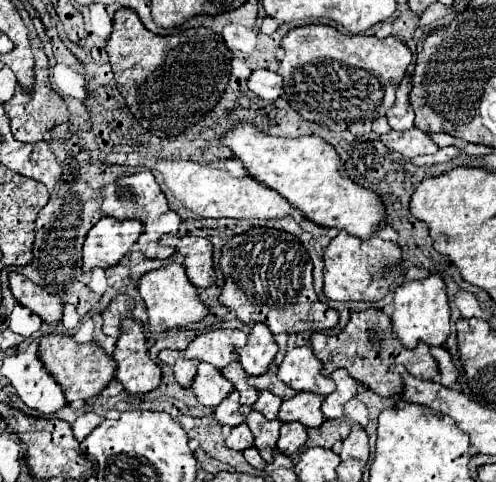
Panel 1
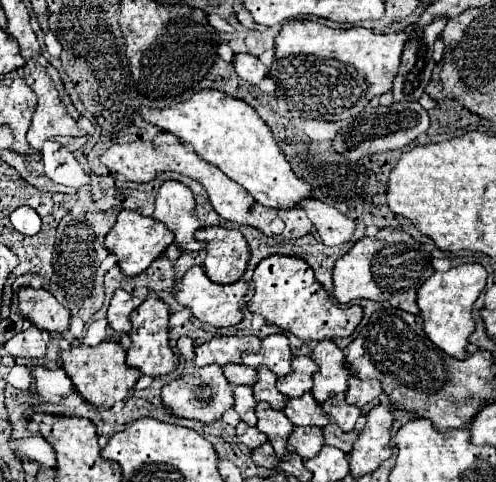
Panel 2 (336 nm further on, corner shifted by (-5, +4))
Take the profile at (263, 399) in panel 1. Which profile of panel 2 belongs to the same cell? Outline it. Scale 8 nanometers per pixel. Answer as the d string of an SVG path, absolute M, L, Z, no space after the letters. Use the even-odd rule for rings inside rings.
M303 394L299 398L287 400L283 414L295 424L295 426L327 426L329 418L325 418L325 412L321 406L313 400L311 394Z

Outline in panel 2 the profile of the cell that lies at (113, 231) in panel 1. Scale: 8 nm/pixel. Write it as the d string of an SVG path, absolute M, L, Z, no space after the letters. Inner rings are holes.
M123 210L111 232L105 236L105 248L119 258L117 264L125 276L137 276L139 272L143 272L171 242L173 232L169 232L165 224L133 210Z

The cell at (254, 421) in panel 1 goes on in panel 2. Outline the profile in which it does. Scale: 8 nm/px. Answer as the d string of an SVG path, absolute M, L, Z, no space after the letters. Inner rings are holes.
M259 402L257 404L257 428L267 434L269 444L273 446L277 456L285 454L285 442L293 430L293 424L289 422L289 418L281 412L281 410L273 410L269 404Z

